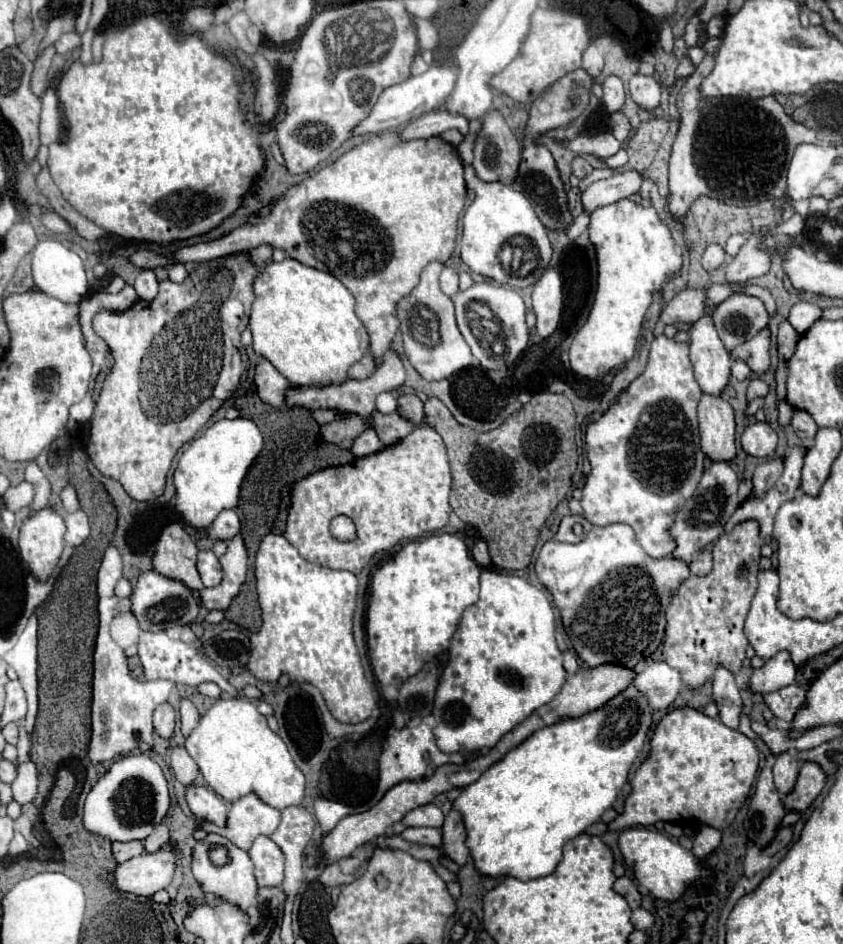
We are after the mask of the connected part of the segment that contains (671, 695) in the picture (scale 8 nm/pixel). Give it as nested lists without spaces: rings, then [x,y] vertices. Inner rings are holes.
[[[651,662],[633,678],[635,688],[651,702],[653,710],[665,710],[681,692],[681,674],[667,662]]]

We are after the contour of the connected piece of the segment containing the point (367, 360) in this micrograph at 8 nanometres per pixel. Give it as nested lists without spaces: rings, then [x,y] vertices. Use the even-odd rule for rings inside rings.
[[[367,352],[355,366],[349,370],[349,378],[369,378],[375,372],[375,360],[373,354]]]

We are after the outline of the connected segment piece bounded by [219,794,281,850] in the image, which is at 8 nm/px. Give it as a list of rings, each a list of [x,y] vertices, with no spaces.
[[[247,794],[231,806],[227,826],[219,828],[219,834],[223,834],[241,850],[249,850],[259,834],[273,834],[279,822],[279,810],[267,806],[257,794]]]

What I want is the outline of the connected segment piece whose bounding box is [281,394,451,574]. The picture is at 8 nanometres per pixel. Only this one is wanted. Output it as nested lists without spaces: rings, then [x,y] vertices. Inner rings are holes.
[[[399,394],[397,412],[415,424],[415,430],[401,442],[383,448],[379,454],[357,458],[351,464],[313,472],[281,490],[282,497],[291,496],[285,538],[309,562],[359,574],[377,552],[387,552],[407,538],[419,538],[447,524],[451,474],[445,444],[425,422],[419,396]],[[335,514],[353,516],[357,540],[337,542],[329,534],[329,522]]]

